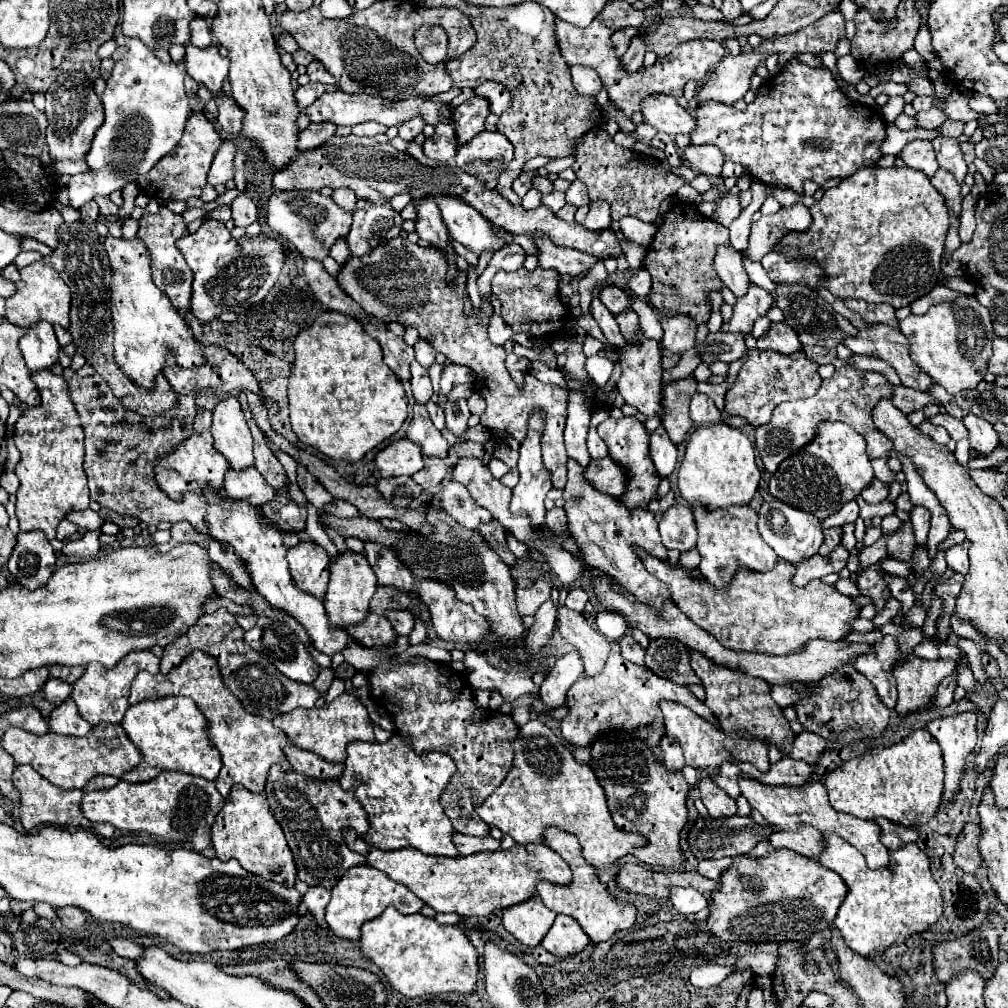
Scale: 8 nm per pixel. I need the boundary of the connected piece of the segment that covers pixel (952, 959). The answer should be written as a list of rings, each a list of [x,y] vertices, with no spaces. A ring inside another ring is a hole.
[[[984,923],[976,931],[958,939],[956,945],[936,945],[934,947],[934,969],[936,977],[948,985],[958,971],[976,971],[988,981],[1000,963],[998,933],[994,927]]]

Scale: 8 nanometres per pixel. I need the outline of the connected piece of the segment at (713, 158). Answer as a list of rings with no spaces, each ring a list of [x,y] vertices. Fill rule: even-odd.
[[[702,145],[702,147],[688,147],[684,149],[684,159],[690,161],[690,167],[694,171],[700,171],[710,177],[722,175],[722,165],[726,161],[724,153],[714,145]]]

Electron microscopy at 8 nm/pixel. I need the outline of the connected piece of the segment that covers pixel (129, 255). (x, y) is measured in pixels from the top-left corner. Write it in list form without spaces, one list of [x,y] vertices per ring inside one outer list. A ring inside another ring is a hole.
[[[106,237],[104,247],[114,269],[110,287],[110,311],[114,321],[114,361],[124,375],[138,387],[150,391],[156,385],[156,375],[166,367],[166,357],[172,353],[176,365],[194,369],[206,363],[202,345],[196,341],[184,315],[176,311],[168,297],[152,283],[148,249],[140,239],[114,239]]]

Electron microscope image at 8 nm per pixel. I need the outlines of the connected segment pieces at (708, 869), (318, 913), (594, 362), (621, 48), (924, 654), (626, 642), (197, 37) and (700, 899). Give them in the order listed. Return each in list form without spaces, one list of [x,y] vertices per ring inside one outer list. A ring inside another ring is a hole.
[[[716,859],[716,861],[700,861],[698,863],[698,873],[704,877],[710,877],[718,881],[722,873],[732,865],[732,859]]]
[[[312,887],[304,895],[304,905],[314,915],[314,919],[324,919],[324,909],[330,901],[330,891],[324,891],[322,887]]]
[[[594,355],[594,357],[588,357],[586,359],[586,365],[584,365],[588,377],[598,383],[598,385],[606,385],[610,375],[612,375],[612,361],[602,357],[602,355]]]
[[[624,27],[624,29],[618,29],[618,31],[612,35],[612,43],[614,43],[618,55],[624,55],[624,53],[626,53],[626,49],[628,49],[628,45],[630,45],[630,39],[632,39],[636,33],[638,33],[638,29],[634,29],[634,27]]]
[[[934,639],[920,643],[920,645],[914,649],[914,653],[916,653],[918,657],[922,657],[922,659],[932,659],[932,661],[940,659],[940,655],[938,655],[938,647],[934,645]]]
[[[626,633],[626,635],[618,641],[618,645],[620,645],[620,649],[622,649],[622,655],[624,655],[628,661],[632,661],[632,663],[636,663],[636,665],[644,665],[644,655],[646,655],[646,651],[634,641],[634,637],[632,637],[630,633]]]
[[[194,15],[192,17],[192,23],[190,23],[190,39],[186,45],[194,45],[194,47],[210,47],[214,45],[214,39],[212,39],[212,31],[210,31],[210,25],[204,17],[200,15]]]
[[[676,887],[672,889],[670,893],[670,901],[674,905],[674,909],[682,915],[690,915],[690,913],[698,913],[700,909],[706,907],[706,899],[700,891],[696,889],[682,889],[682,887]]]

